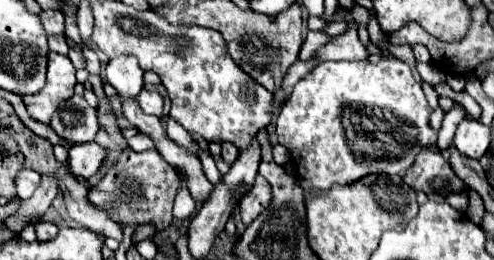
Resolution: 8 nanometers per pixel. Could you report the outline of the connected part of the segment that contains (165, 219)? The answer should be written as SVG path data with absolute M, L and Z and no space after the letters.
M89 75L89 83L93 93L97 95L97 119L99 119L99 127L107 131L107 135L121 147L121 155L117 157L117 161L111 165L111 169L107 171L107 175L89 189L87 199L97 205L99 209L103 209L115 223L119 225L143 225L143 223L151 223L155 225L157 231L163 231L171 225L171 209L173 209L173 201L177 191L181 189L181 181L177 171L165 163L165 159L155 151L131 151L127 147L127 141L123 139L117 121L115 121L115 113L113 107L109 103L109 99L103 93L103 83L97 75Z

